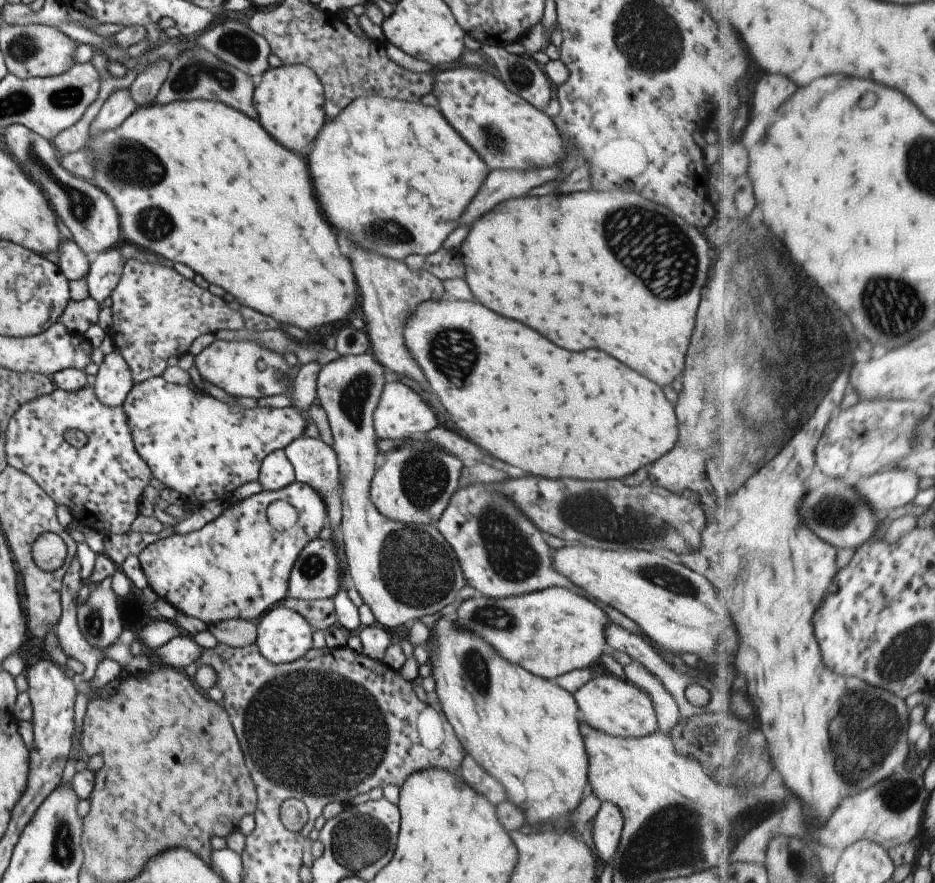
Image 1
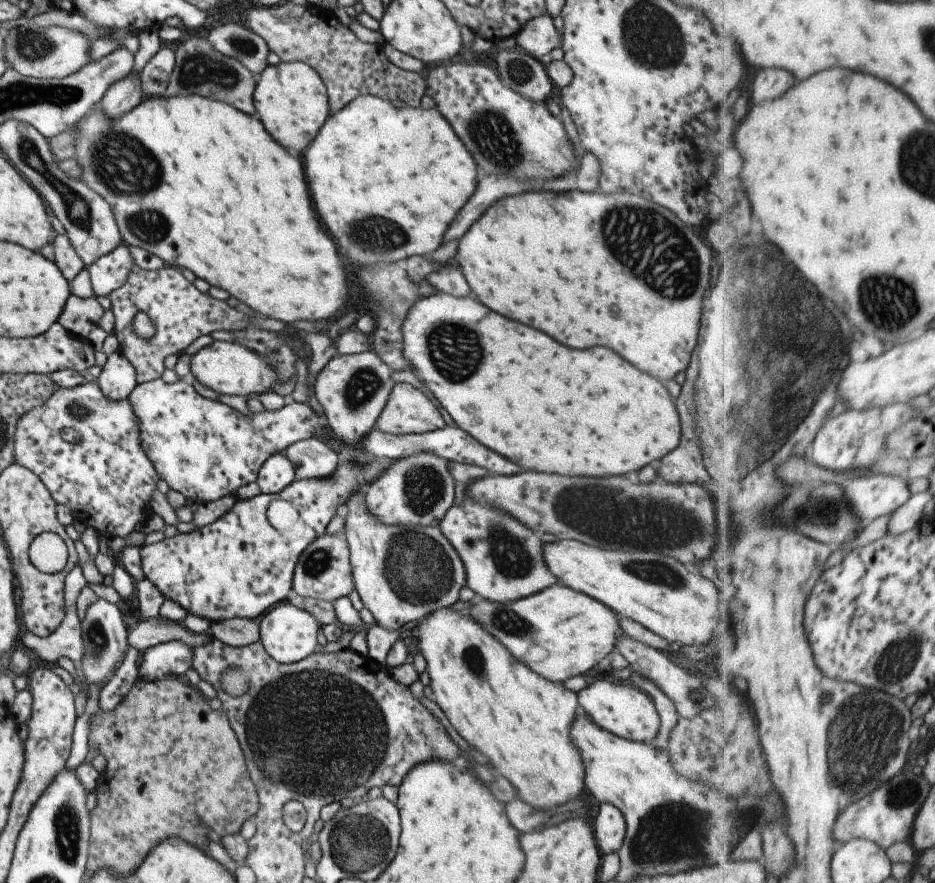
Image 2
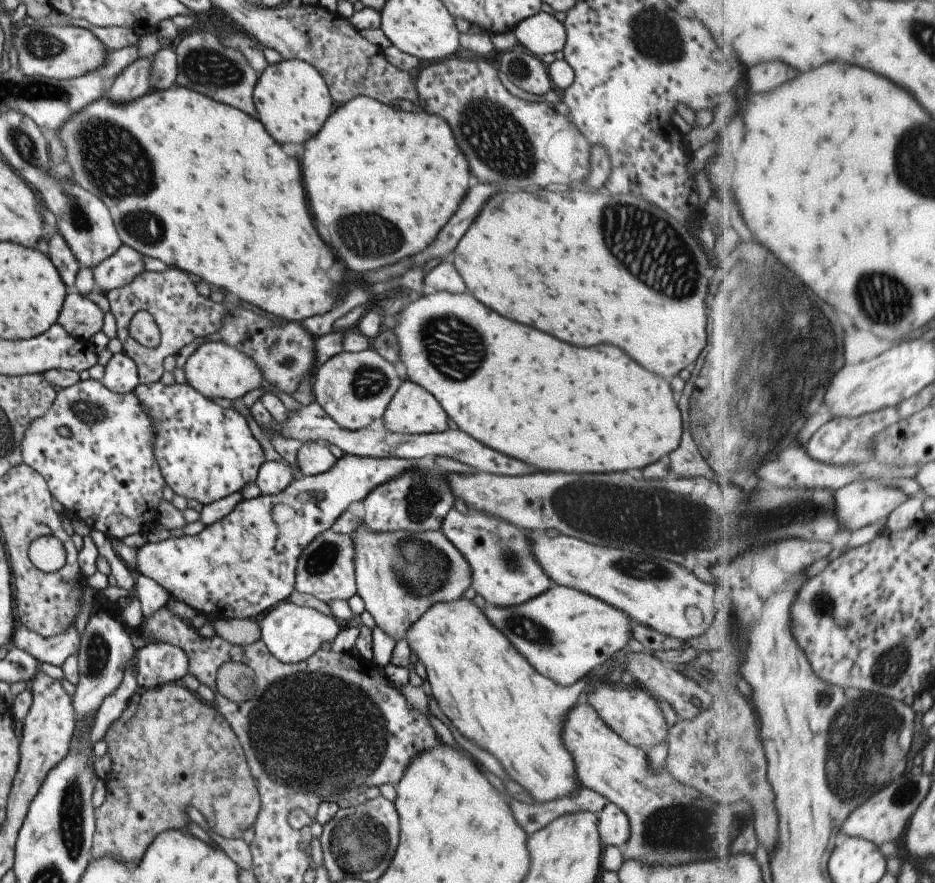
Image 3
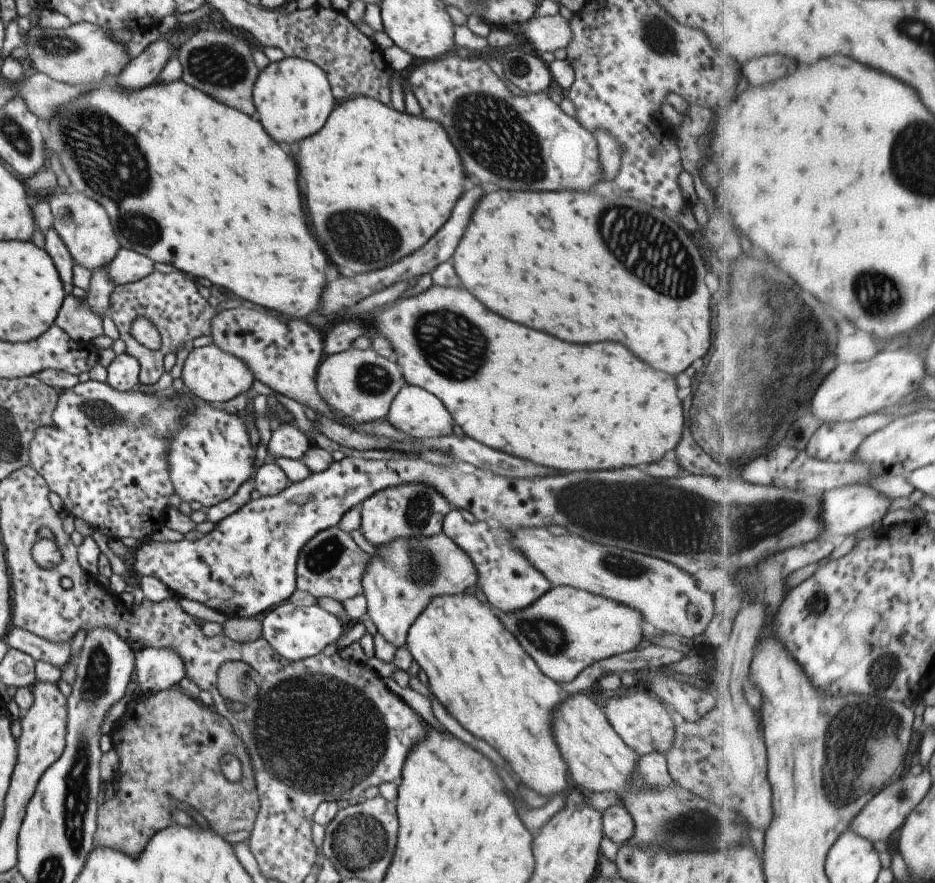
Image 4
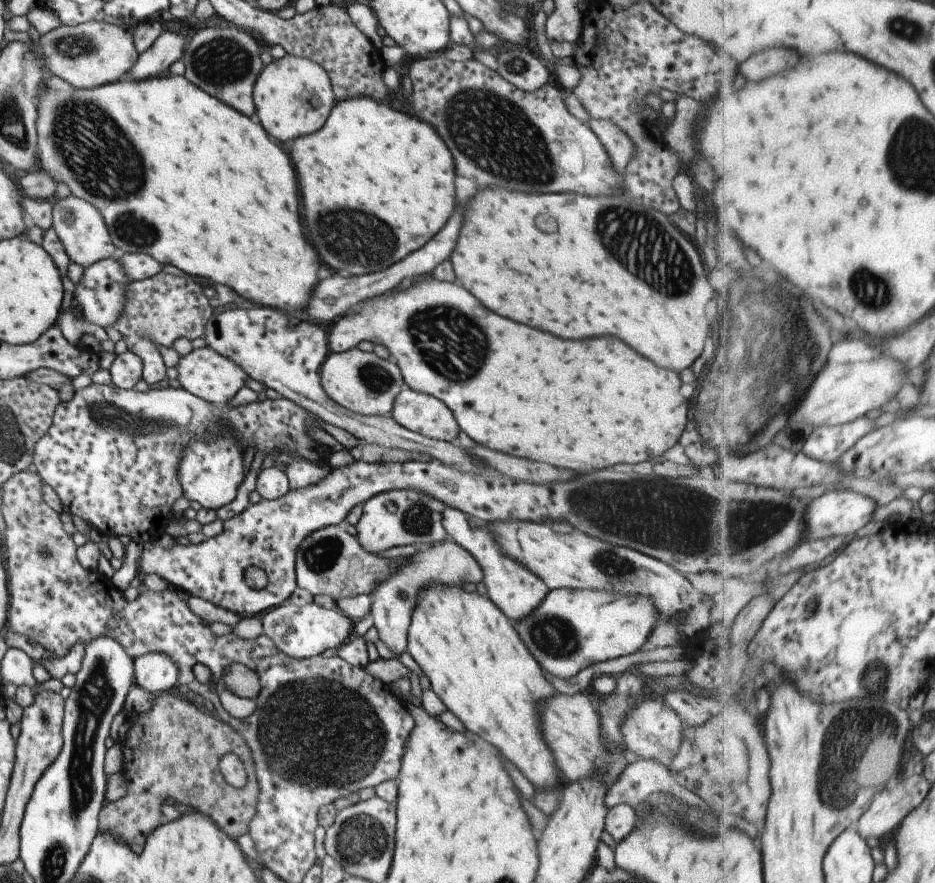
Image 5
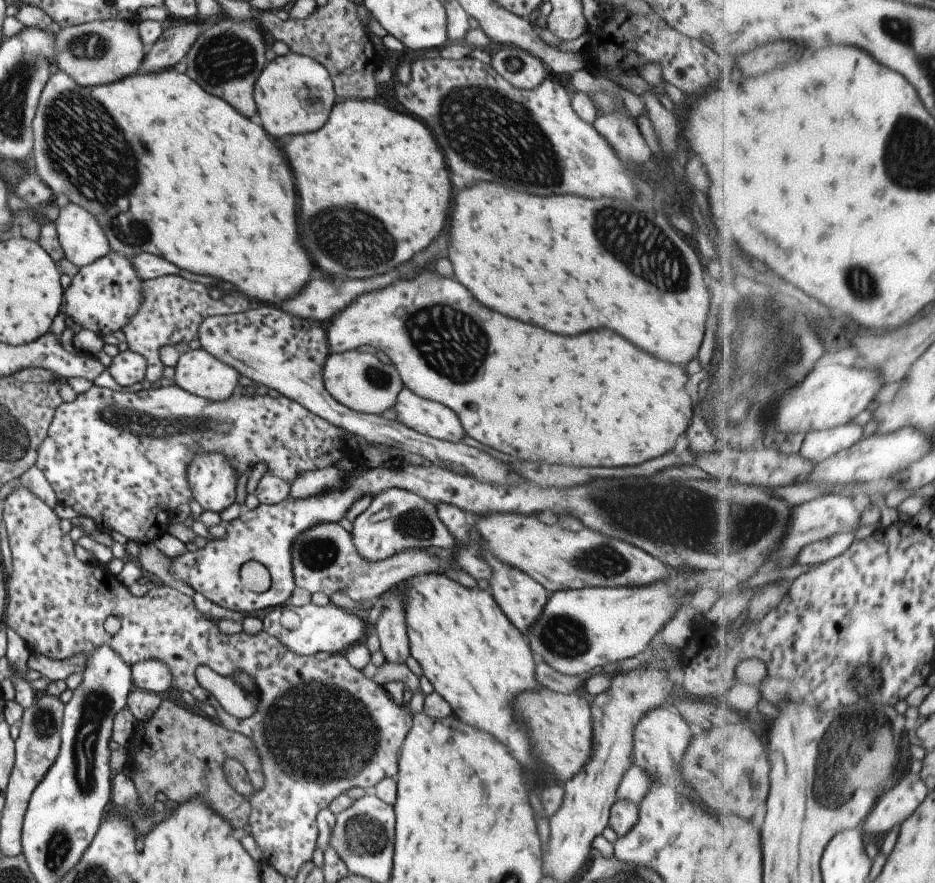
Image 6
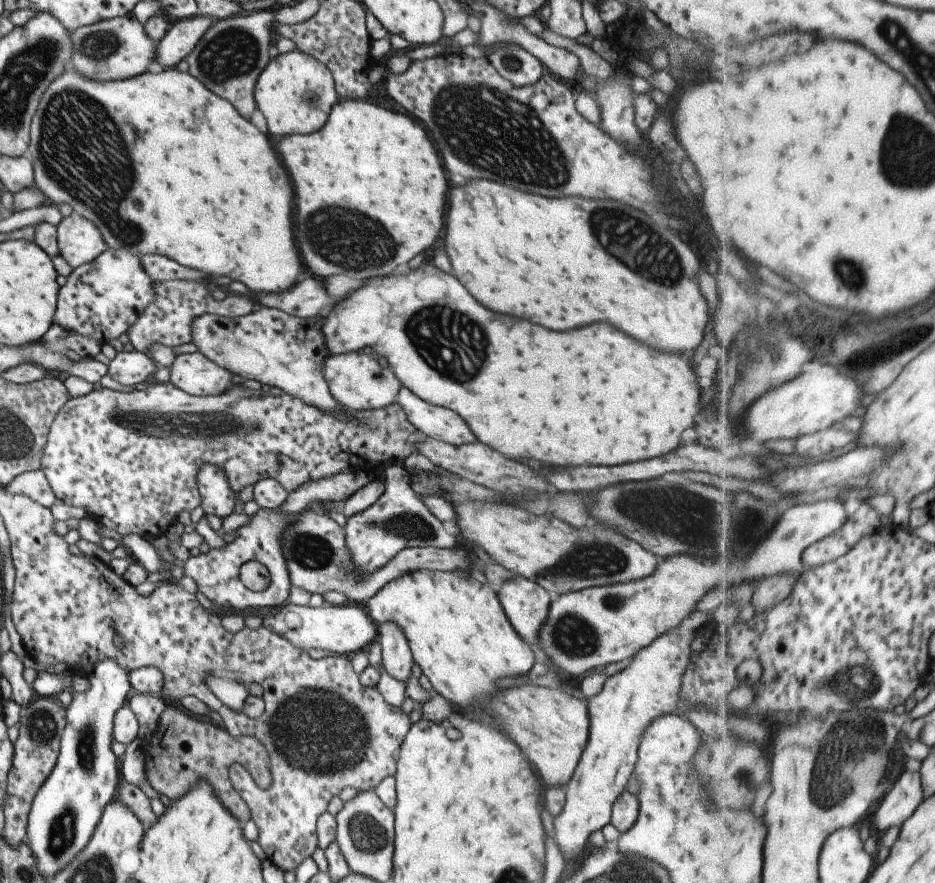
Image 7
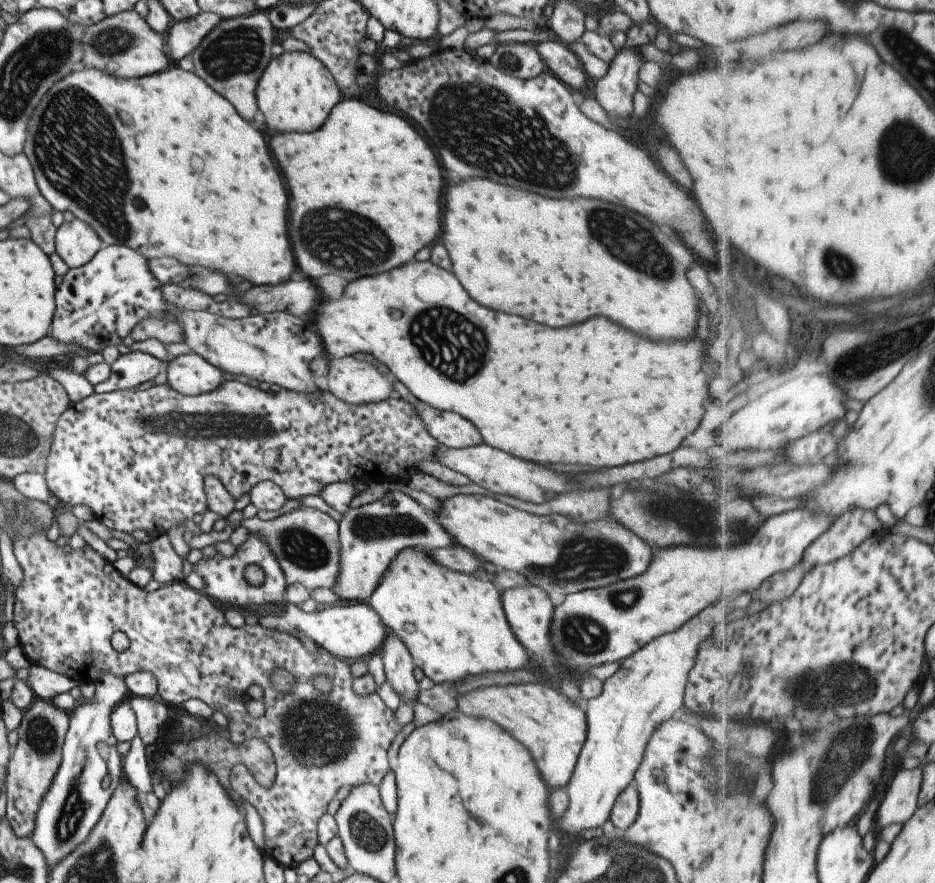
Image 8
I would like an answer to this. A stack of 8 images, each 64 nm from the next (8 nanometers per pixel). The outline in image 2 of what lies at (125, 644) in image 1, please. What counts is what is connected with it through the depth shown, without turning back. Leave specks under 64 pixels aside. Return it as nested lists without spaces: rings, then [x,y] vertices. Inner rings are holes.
[[[75,565],[64,582],[63,622],[48,637],[38,637],[25,630],[21,642],[36,653],[46,665],[54,666],[61,657],[77,662],[86,658],[85,645],[81,641],[81,622],[77,614],[77,599],[81,590],[88,586],[80,566]],[[149,618],[137,624],[134,630],[127,630],[127,642],[138,651],[144,652],[163,643],[179,641],[188,647],[200,647],[211,644],[212,635],[196,634],[189,631],[182,623],[173,621],[159,621]]]

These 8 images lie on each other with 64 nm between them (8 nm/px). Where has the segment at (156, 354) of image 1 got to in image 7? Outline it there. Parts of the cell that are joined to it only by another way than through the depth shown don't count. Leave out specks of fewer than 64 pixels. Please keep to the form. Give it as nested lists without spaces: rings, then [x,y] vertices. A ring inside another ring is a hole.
[[[169,280],[154,283],[154,300],[146,306],[146,310],[140,314],[138,320],[130,326],[127,335],[134,346],[134,351],[150,354],[152,344],[164,344],[174,347],[186,344],[192,340],[192,322],[194,318],[202,314],[214,314],[225,317],[240,318],[254,310],[254,304],[248,298],[241,295],[231,295],[218,301],[212,297],[212,291],[208,290],[201,282],[184,282],[184,280]]]

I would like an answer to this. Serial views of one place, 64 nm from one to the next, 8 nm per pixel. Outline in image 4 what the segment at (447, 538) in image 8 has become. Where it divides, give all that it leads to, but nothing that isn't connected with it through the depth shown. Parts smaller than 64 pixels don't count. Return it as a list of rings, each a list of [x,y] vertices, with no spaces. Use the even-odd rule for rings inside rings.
[[[404,484],[376,492],[362,504],[361,533],[372,546],[386,546],[396,538],[432,538],[443,532],[444,516],[452,507],[428,484]]]

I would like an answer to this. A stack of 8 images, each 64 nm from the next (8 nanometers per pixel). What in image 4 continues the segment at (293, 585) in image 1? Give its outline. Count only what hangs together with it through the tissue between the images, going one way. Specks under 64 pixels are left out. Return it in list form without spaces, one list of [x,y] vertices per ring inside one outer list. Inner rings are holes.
[[[337,526],[327,528],[312,536],[298,557],[296,566],[297,589],[312,594],[321,603],[323,601],[344,602],[353,596],[362,594],[362,574],[370,564],[370,556],[361,550],[348,534]]]

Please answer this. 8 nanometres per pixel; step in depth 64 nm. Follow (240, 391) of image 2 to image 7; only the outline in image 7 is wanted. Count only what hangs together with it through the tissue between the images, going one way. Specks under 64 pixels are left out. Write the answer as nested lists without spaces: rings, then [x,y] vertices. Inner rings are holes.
[[[197,351],[176,356],[170,366],[169,381],[192,396],[218,396],[233,385],[232,375]]]

